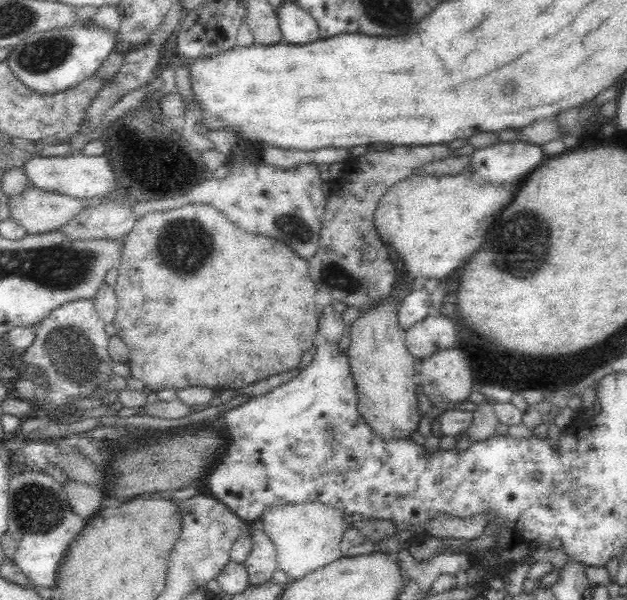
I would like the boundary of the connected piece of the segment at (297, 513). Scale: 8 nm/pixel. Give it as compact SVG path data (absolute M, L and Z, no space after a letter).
M307 502L266 510L259 526L275 544L277 569L287 573L292 581L342 558L340 543L348 529L348 518L327 504Z

